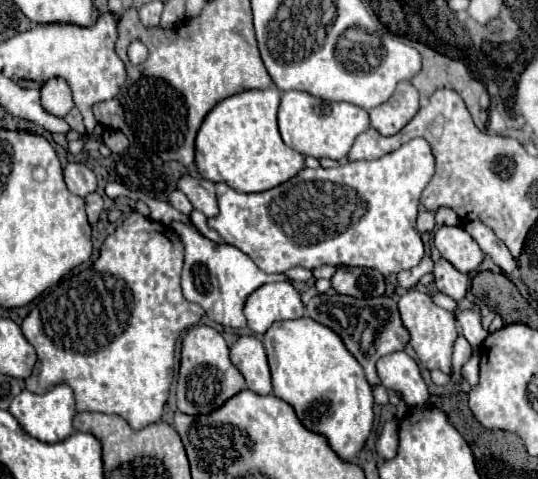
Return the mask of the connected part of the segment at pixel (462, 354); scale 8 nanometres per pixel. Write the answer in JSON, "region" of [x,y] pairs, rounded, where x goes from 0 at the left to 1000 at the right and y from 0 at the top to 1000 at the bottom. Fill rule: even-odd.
{"region":[[[855,699],[848,720],[844,720],[844,749],[840,749],[840,779],[836,791],[844,800],[859,795],[859,762],[874,749],[874,716]]]}

